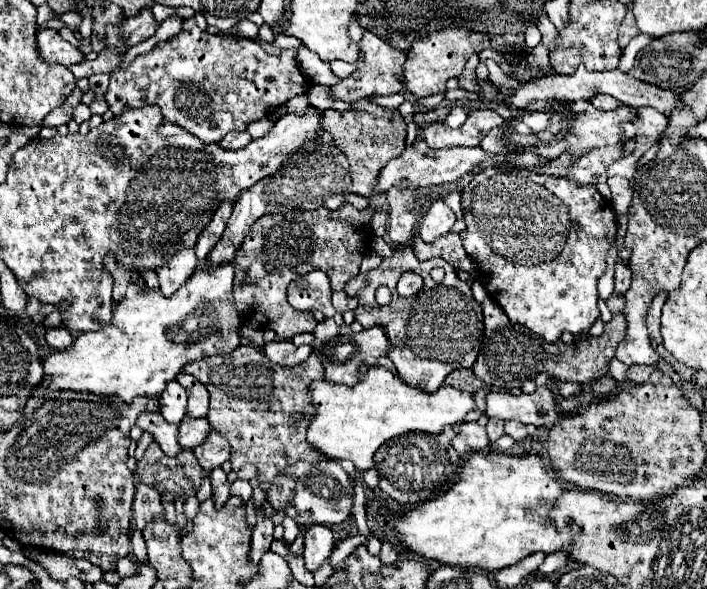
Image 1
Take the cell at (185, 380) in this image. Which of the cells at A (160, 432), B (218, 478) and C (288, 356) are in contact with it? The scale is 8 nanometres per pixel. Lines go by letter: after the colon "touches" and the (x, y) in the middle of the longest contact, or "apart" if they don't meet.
A: apart
B: apart
C: apart

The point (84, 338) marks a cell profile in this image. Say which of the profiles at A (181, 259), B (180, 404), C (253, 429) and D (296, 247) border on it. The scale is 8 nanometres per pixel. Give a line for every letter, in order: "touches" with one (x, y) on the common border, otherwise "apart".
A: touches (180, 286)
B: touches (165, 386)
C: touches (210, 355)
D: touches (232, 294)

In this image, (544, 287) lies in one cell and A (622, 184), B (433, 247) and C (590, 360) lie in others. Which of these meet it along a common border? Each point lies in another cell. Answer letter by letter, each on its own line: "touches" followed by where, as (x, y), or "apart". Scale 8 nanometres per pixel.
A: touches (613, 208)
B: touches (465, 249)
C: touches (521, 324)

